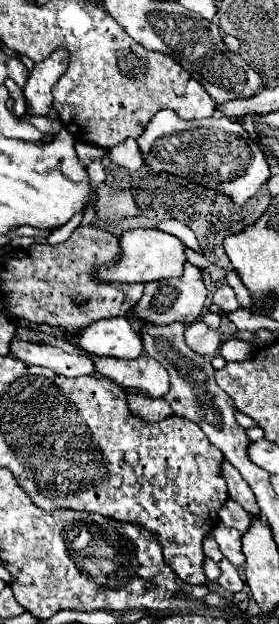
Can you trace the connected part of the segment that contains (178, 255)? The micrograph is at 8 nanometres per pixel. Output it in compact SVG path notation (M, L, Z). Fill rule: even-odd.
M128 230L120 236L122 246L122 258L120 262L100 268L96 272L96 278L102 282L152 282L162 278L180 278L186 264L186 246L172 234L162 230Z

